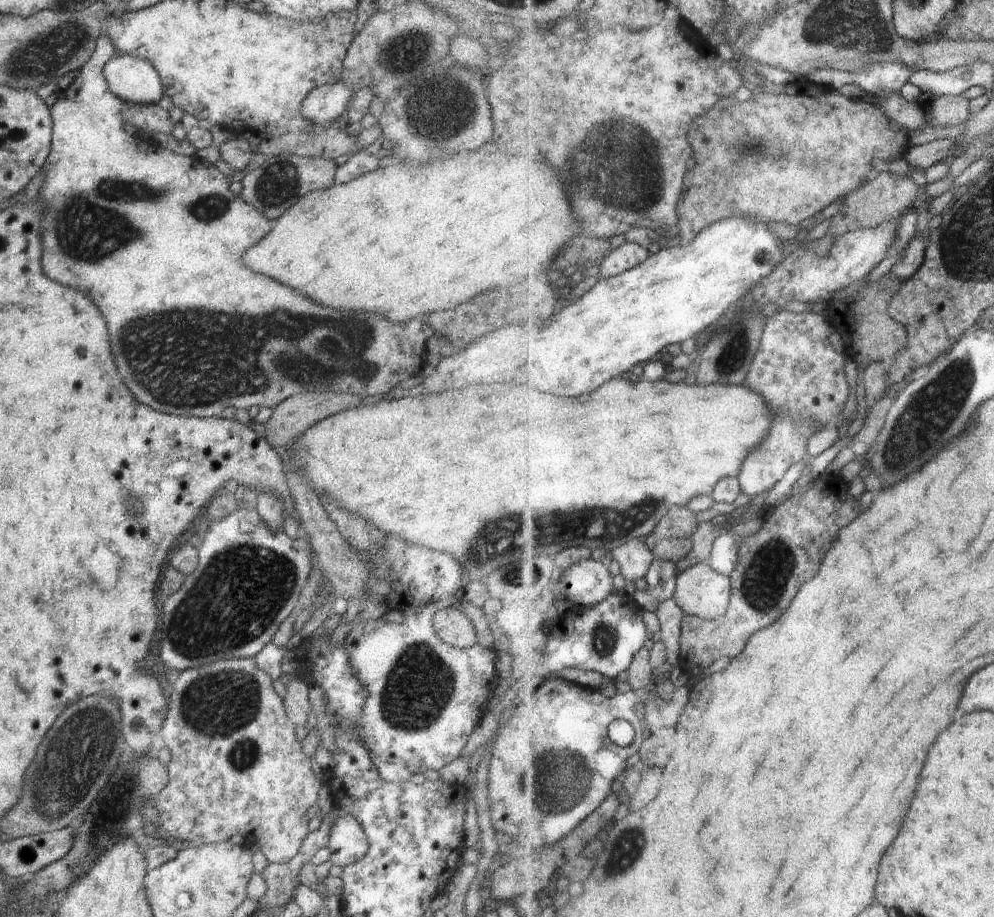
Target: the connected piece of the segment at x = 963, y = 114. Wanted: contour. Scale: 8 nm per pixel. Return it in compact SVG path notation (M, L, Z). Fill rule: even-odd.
M944 95L934 97L932 111L927 115L930 126L960 126L971 120L972 112L970 112L970 100L964 95L952 96Z

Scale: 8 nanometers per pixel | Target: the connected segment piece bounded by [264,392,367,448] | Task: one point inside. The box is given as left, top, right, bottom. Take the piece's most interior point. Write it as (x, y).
(290, 420)

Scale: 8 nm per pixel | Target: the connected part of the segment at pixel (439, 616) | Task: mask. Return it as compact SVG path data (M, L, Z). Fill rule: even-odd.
M442 607L431 618L436 634L453 647L471 647L478 643L472 621L454 607Z

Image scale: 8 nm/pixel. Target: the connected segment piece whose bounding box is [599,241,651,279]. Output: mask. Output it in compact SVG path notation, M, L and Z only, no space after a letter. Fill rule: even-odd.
M627 241L612 250L599 265L604 279L614 278L627 270L636 268L651 257L650 250L638 243Z

